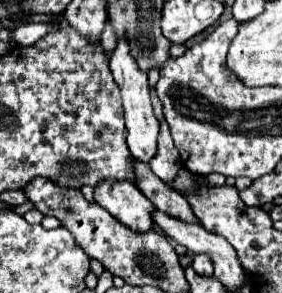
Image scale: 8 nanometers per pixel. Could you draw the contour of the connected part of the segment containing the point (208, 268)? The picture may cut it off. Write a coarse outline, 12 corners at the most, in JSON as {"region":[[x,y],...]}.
{"region":[[197,255],[193,269],[201,277],[213,277],[213,265],[205,255]]}

